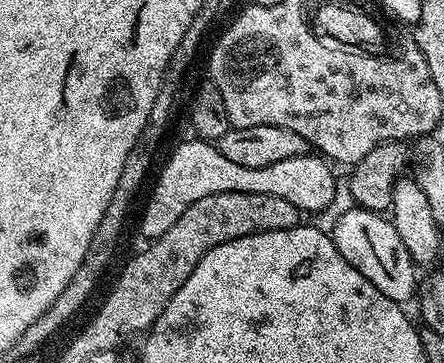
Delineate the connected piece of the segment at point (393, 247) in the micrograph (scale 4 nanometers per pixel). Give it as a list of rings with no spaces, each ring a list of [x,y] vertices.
[[[358,207],[345,211],[345,215],[331,226],[329,236],[337,251],[341,251],[347,262],[357,267],[357,271],[361,271],[361,275],[381,291],[381,295],[400,303],[407,303],[410,297],[412,300],[416,296],[416,263],[409,251],[405,251],[405,243],[401,243],[401,235],[397,235],[394,223],[383,213]]]

